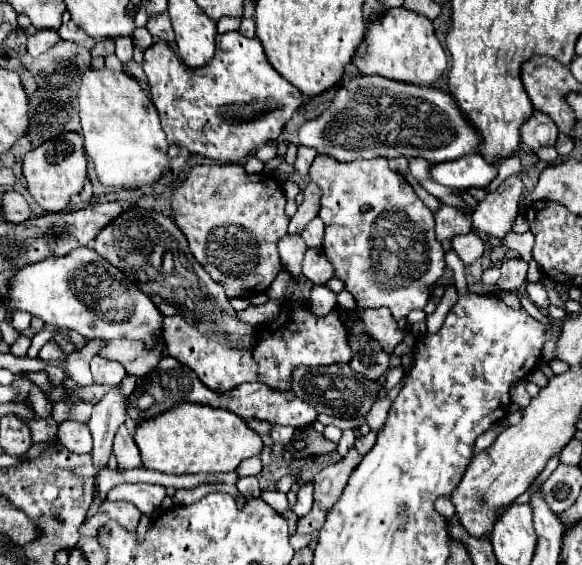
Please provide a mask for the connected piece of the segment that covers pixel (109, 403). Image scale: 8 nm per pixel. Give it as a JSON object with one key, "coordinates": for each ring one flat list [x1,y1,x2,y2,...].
{"coordinates":[[111,388,101,402,93,406,93,414,89,420,89,430,93,434,93,460,95,468,101,468,107,464,115,432,121,424,127,422,125,412,125,398,119,392,119,388]]}

